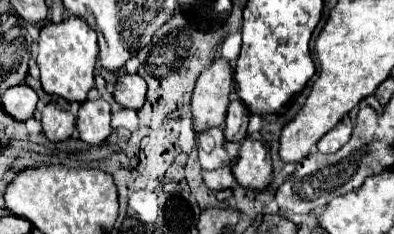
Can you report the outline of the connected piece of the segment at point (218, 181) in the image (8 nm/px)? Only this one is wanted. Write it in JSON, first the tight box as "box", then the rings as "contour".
{"box":[203,166,235,190],"contour":[[[219,166],[215,170],[203,170],[203,180],[211,190],[225,190],[225,188],[235,188],[235,180],[231,176],[229,166]]]}

